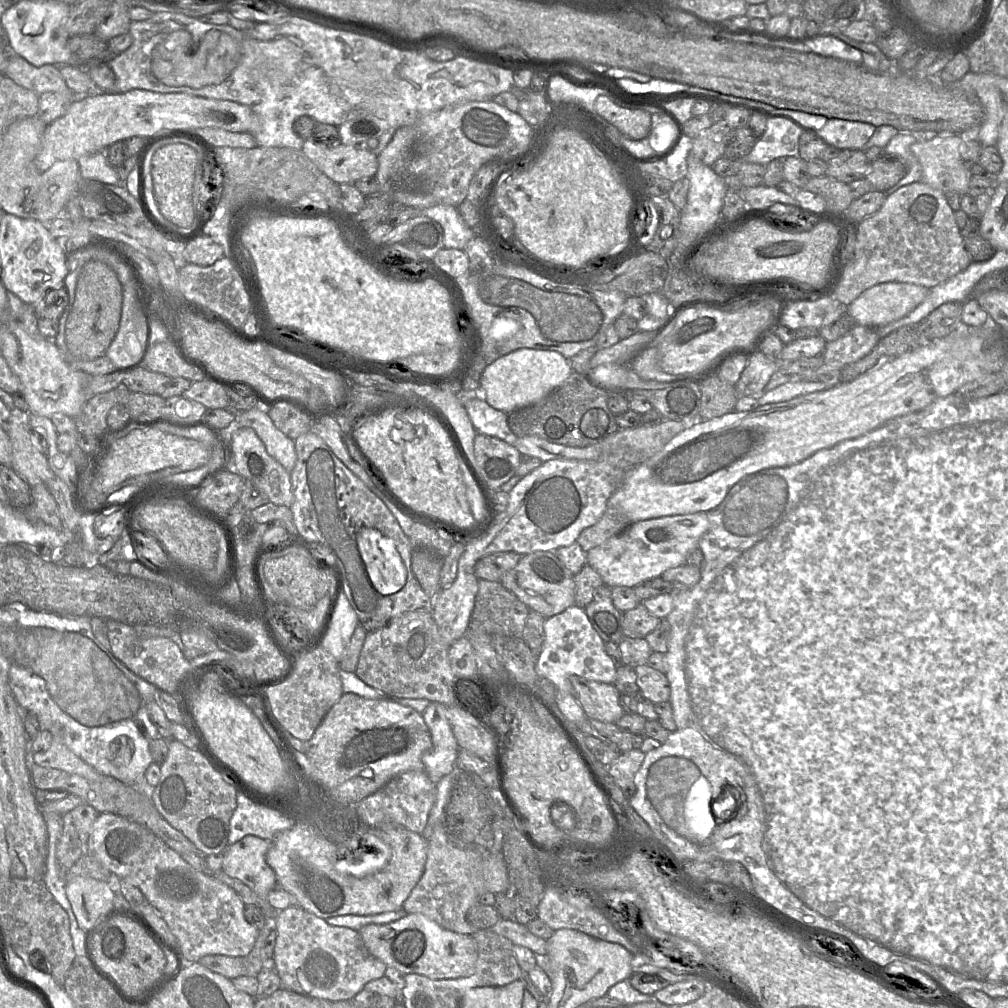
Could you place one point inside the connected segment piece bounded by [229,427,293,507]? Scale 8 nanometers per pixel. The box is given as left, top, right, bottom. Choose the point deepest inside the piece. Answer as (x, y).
(249, 457)

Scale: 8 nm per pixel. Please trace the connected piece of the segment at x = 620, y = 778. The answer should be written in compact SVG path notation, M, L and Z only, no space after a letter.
M632 749L621 753L608 767L610 776L620 787L627 798L631 798L636 791L634 776L639 770L645 753L640 749Z

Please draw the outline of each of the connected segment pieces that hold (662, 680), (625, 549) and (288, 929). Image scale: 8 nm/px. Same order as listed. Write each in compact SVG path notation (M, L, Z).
M647 664L634 667L641 696L653 704L669 702L670 684L667 676Z
M707 513L667 516L633 523L622 533L586 552L586 564L601 576L606 586L634 588L642 582L661 577L670 568L687 563L689 555L699 547L699 541L708 529Z
M299 906L277 913L276 933L272 965L281 979L281 988L288 991L327 1001L353 1000L368 982L385 976L387 965L368 951L358 931L332 926Z

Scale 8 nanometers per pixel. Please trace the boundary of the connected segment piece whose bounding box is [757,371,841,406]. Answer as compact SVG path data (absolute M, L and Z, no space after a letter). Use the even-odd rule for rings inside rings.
M776 371L765 387L765 392L757 397L759 406L784 402L798 396L830 389L841 383L841 378L831 377L829 380L808 381L795 379Z

